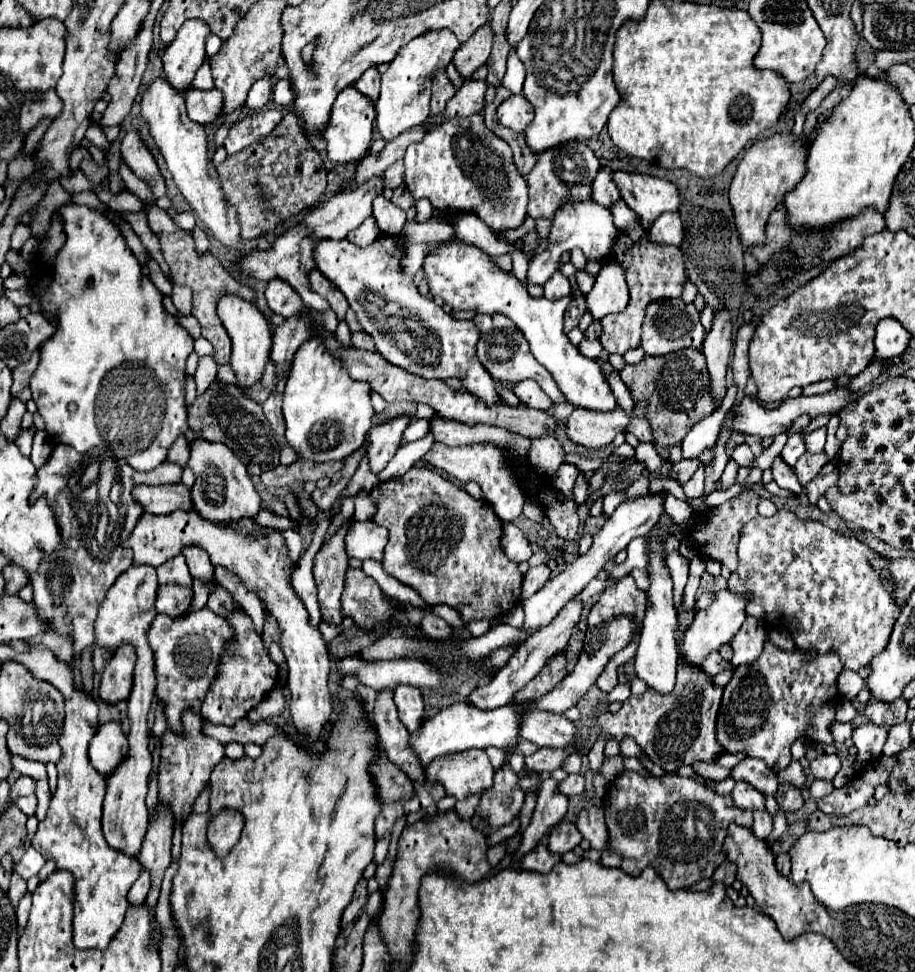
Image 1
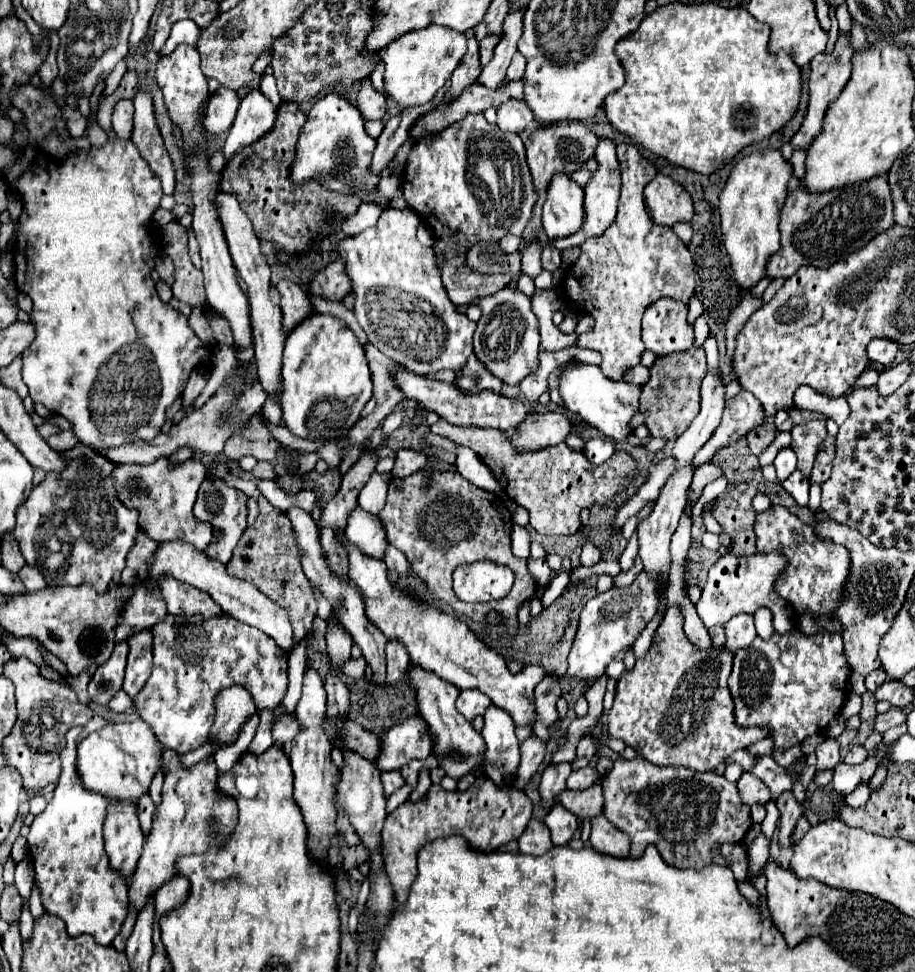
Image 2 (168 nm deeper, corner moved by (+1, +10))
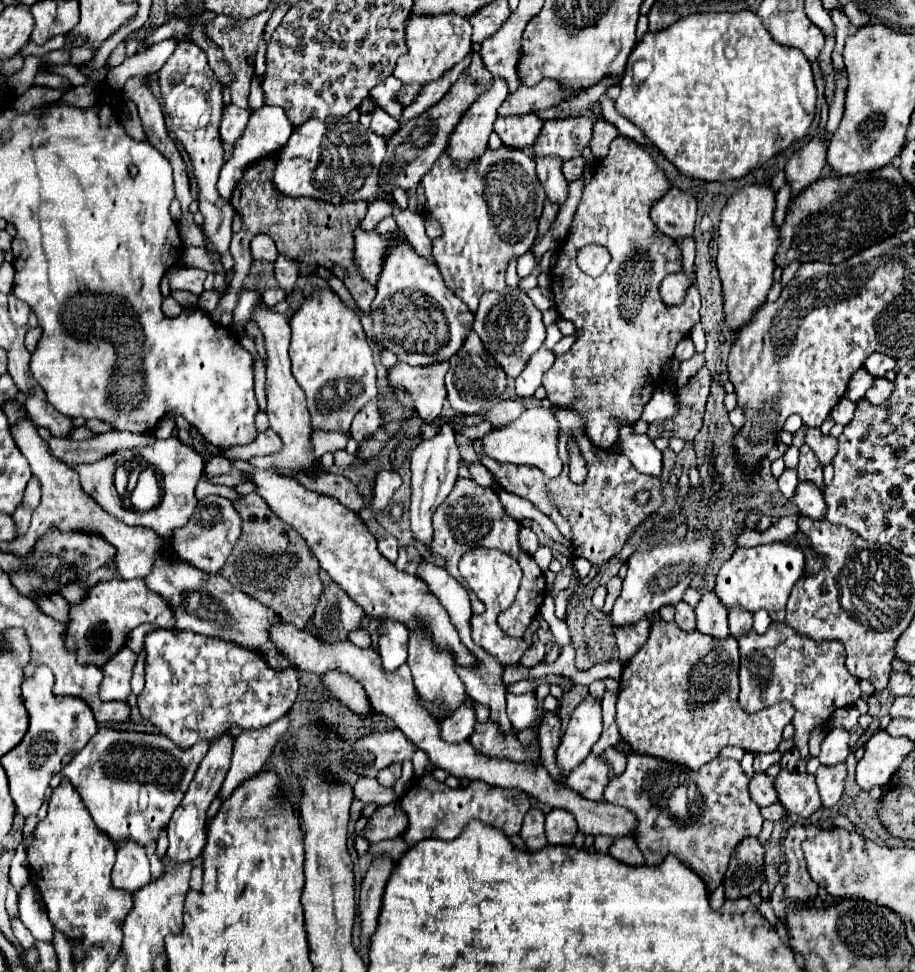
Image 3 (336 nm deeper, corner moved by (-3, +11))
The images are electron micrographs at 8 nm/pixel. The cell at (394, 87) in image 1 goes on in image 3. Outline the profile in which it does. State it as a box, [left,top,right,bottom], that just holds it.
[394,17,472,83]

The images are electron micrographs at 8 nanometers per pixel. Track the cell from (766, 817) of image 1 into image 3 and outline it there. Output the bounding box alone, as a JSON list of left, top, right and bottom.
[760,803,786,821]

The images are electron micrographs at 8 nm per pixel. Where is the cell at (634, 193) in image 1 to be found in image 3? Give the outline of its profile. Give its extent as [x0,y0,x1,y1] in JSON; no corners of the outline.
[650,187,696,241]

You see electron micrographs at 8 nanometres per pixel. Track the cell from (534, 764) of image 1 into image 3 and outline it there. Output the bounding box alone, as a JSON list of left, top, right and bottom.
[616,621,792,769]

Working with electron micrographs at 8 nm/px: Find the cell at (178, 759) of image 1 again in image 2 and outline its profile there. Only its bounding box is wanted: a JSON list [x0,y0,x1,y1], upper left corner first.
[128,750,236,912]

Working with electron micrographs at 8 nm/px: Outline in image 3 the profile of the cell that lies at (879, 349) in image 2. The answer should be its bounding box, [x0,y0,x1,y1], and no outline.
[864,353,896,377]

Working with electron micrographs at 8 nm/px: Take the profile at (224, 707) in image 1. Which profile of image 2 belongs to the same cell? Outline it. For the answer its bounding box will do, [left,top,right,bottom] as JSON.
[208,686,256,754]

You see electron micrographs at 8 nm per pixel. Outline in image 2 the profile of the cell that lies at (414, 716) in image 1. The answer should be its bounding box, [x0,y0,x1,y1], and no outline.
[384,640,410,682]

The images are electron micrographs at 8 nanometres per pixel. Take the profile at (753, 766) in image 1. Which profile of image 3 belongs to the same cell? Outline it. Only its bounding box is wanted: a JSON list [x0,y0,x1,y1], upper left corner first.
[774,769,822,819]

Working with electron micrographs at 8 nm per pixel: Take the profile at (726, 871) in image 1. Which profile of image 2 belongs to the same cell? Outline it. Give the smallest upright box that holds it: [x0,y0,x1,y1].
[722,844,748,882]

